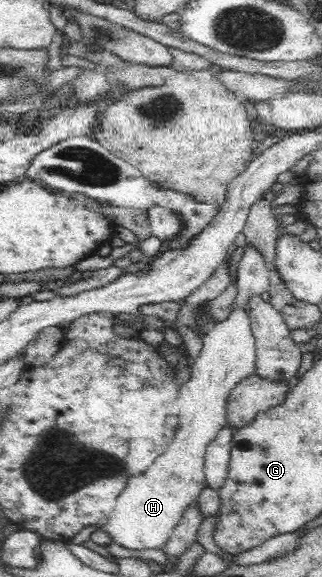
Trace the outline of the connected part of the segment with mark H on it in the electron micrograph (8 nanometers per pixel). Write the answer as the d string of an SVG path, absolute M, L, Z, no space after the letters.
M249 244L243 246L243 256L241 256L241 262L239 262L239 268L237 268L236 286L238 287L238 294L230 315L227 320L217 324L213 331L210 331L202 338L203 347L199 357L191 364L191 377L178 390L179 396L175 400L175 406L179 410L177 432L172 434L169 442L165 444L164 451L146 468L143 474L139 474L136 478L129 478L127 486L117 497L113 512L103 526L108 536L123 548L129 548L129 550L159 550L165 548L168 538L171 538L173 530L183 518L183 512L199 497L203 488L208 487L204 478L205 449L217 436L223 425L227 423L226 408L231 390L235 388L240 380L256 373L254 365L255 339L251 335L251 327L249 327L246 302L249 296L261 296L261 294L268 292L271 287L270 270L264 256Z

